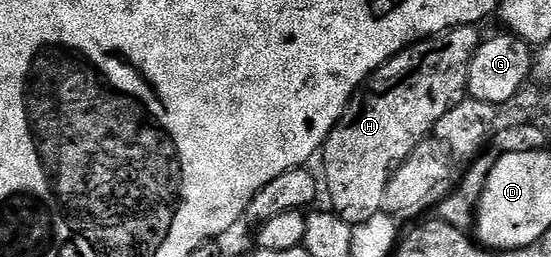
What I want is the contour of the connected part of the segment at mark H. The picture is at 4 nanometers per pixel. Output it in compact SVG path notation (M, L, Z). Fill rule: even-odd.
M460 25L409 45L391 61L380 66L350 100L350 106L344 111L338 128L330 132L320 150L320 161L326 164L324 193L330 196L329 208L351 227L382 212L384 190L388 188L390 176L400 167L400 163L404 163L404 159L408 159L408 155L412 155L412 151L416 151L421 141L433 134L434 125L468 97L468 67L480 44L478 31L473 25Z

